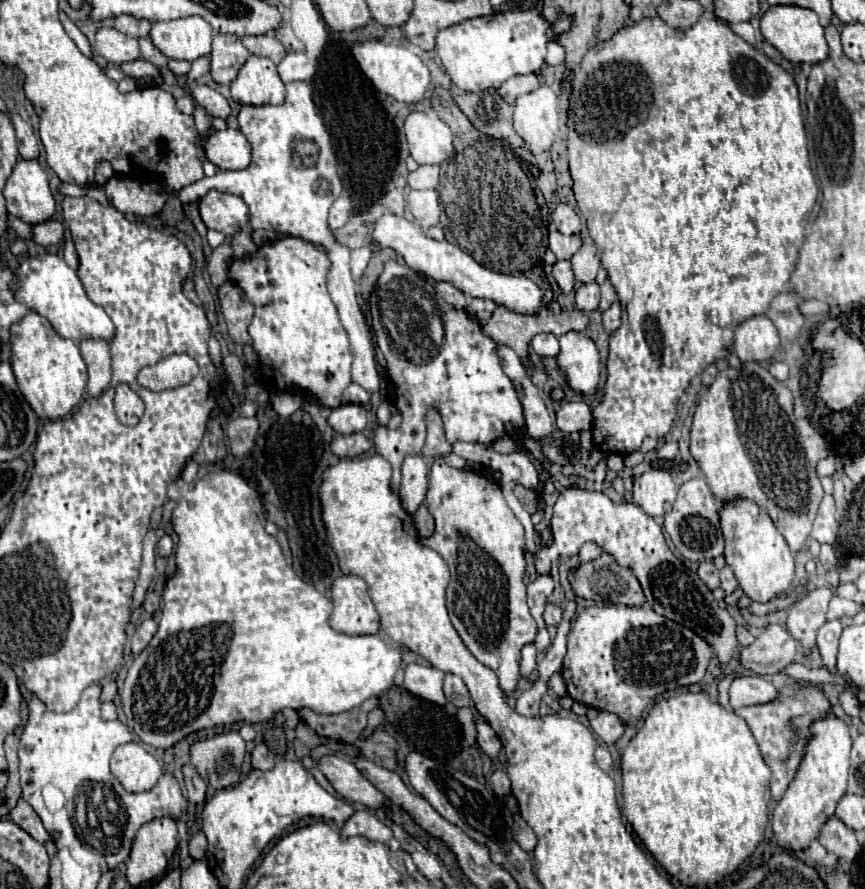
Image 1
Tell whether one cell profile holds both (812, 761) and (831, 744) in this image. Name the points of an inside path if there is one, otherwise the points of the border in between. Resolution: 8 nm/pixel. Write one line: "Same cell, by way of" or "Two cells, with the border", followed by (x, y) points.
Same cell, by way of (809, 754)

